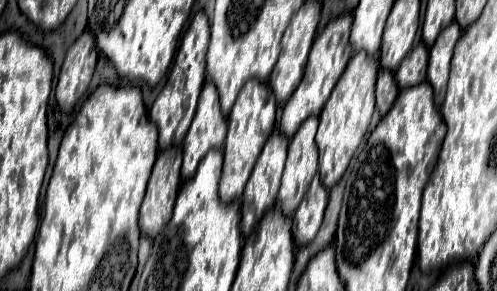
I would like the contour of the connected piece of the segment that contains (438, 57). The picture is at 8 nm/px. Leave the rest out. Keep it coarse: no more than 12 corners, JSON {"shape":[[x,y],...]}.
{"shape":[[452,21],[430,49],[428,81],[444,103],[450,59],[462,29]]}

